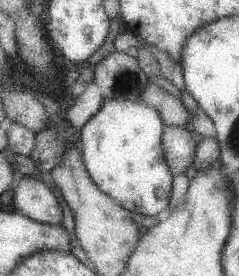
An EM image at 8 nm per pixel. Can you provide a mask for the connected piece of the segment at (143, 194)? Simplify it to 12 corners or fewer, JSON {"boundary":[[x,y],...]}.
{"boundary":[[106,100],[82,128],[93,183],[125,211],[171,201],[165,124]]}

